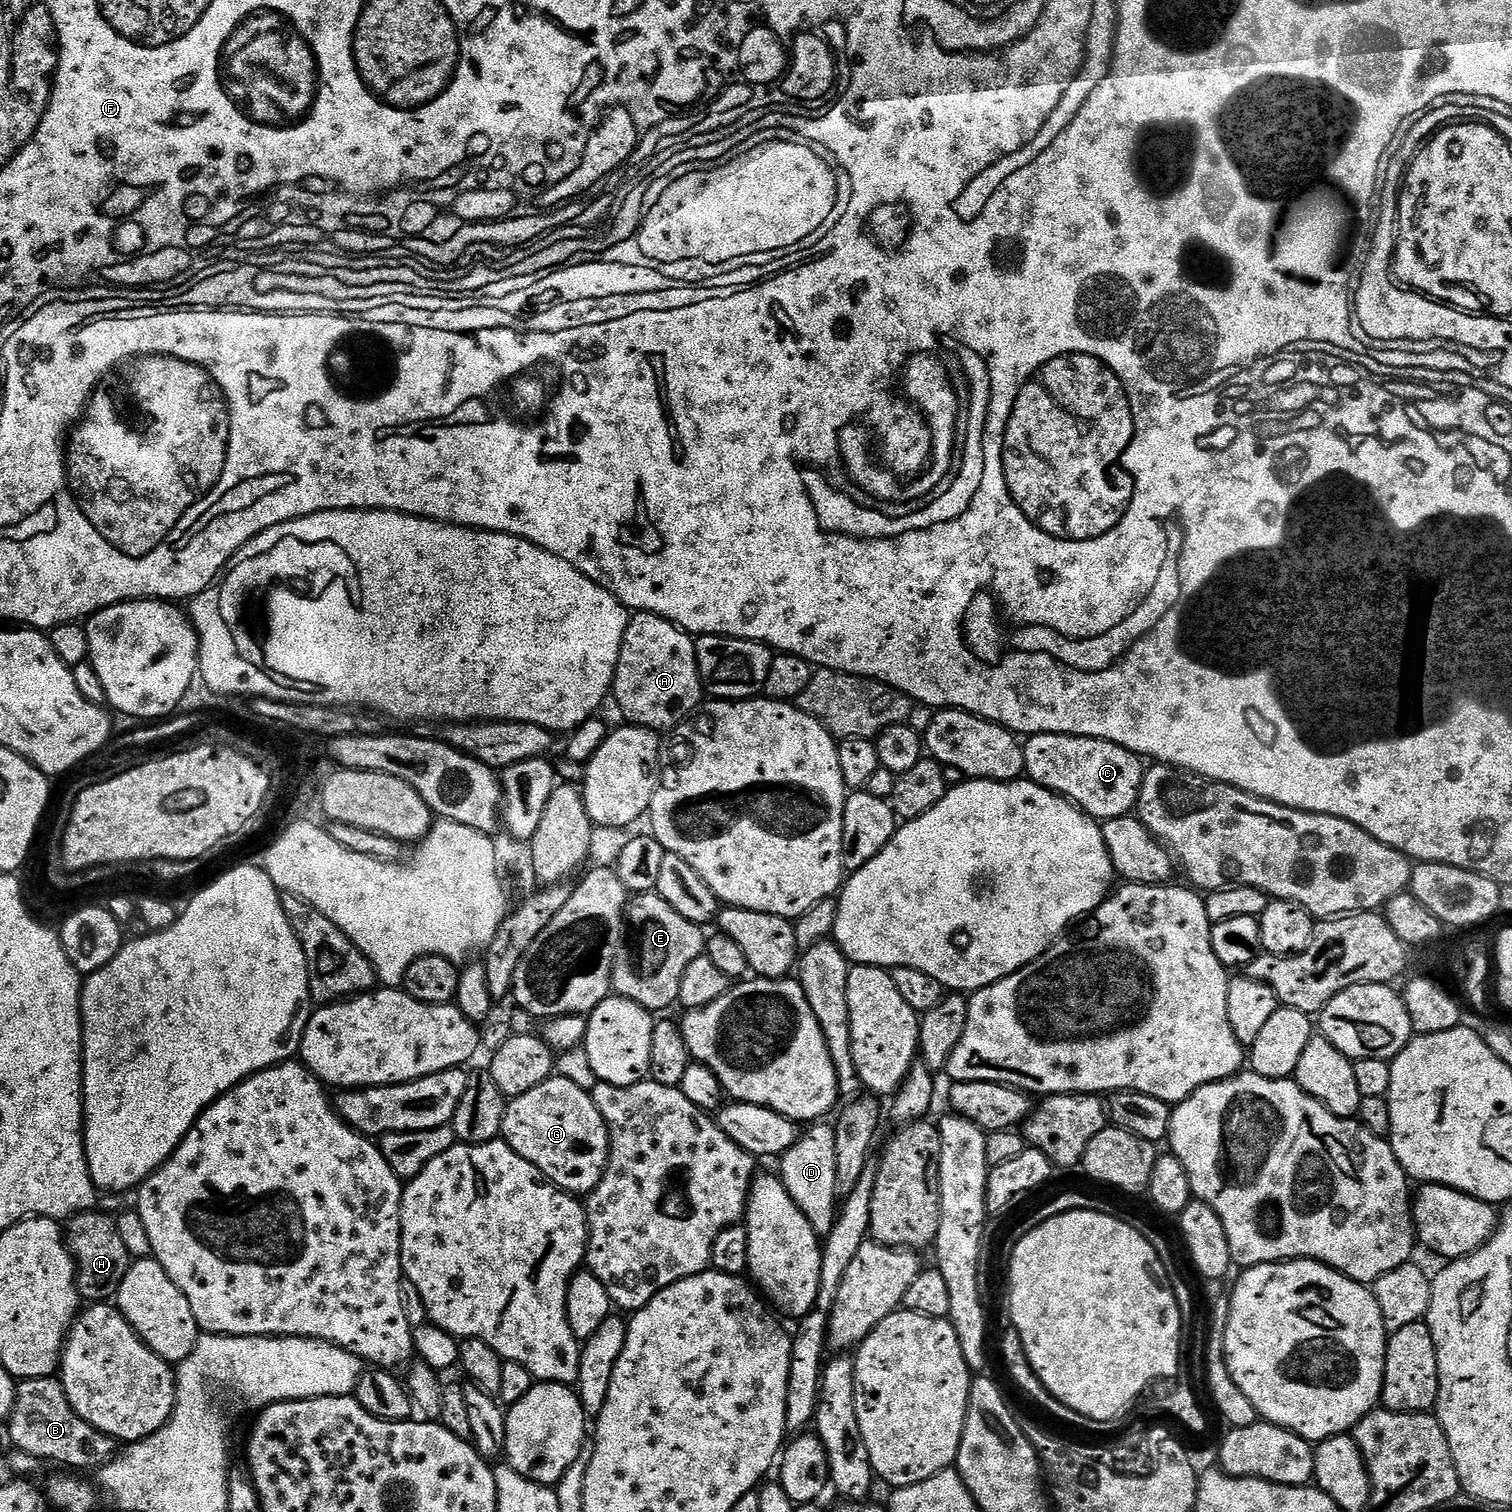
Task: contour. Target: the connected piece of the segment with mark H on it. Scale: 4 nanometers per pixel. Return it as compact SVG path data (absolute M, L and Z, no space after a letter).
M99 1210L77 1212L67 1221L66 1243L76 1262L76 1289L81 1301L111 1301L134 1262L134 1257L130 1250L126 1250L122 1237L118 1234L115 1219L109 1213Z

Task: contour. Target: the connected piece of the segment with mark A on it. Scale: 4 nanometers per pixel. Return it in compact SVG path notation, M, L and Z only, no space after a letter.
M636 612L628 621L622 642L614 681L614 700L615 696L617 706L628 719L625 721L633 725L672 730L685 723L701 707L702 685L696 665L696 640L661 616Z

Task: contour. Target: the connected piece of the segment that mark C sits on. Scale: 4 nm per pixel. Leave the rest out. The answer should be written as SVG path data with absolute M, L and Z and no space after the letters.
M1040 732L1037 736L1028 736L1023 745L1024 771L1027 779L1072 801L1086 815L1103 822L1127 816L1135 809L1146 771L1145 765L1140 765L1143 764L1141 757L1136 753L1109 740L1095 740L1089 736L1065 736L1062 732Z

